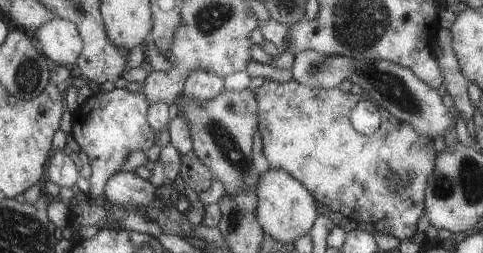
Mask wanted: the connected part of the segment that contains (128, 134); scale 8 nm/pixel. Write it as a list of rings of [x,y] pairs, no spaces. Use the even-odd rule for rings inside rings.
[[[115,88],[111,92],[98,91],[89,95],[77,110],[71,114],[70,134],[79,145],[80,151],[87,155],[91,166],[92,176],[88,179],[90,188],[85,197],[88,201],[97,201],[97,196],[104,194],[103,186],[105,186],[105,180],[113,177],[113,174],[121,168],[121,164],[123,164],[123,160],[127,158],[129,152],[141,150],[145,153],[153,146],[153,130],[148,124],[149,106],[147,96],[143,96],[142,93],[127,92],[125,89]]]

